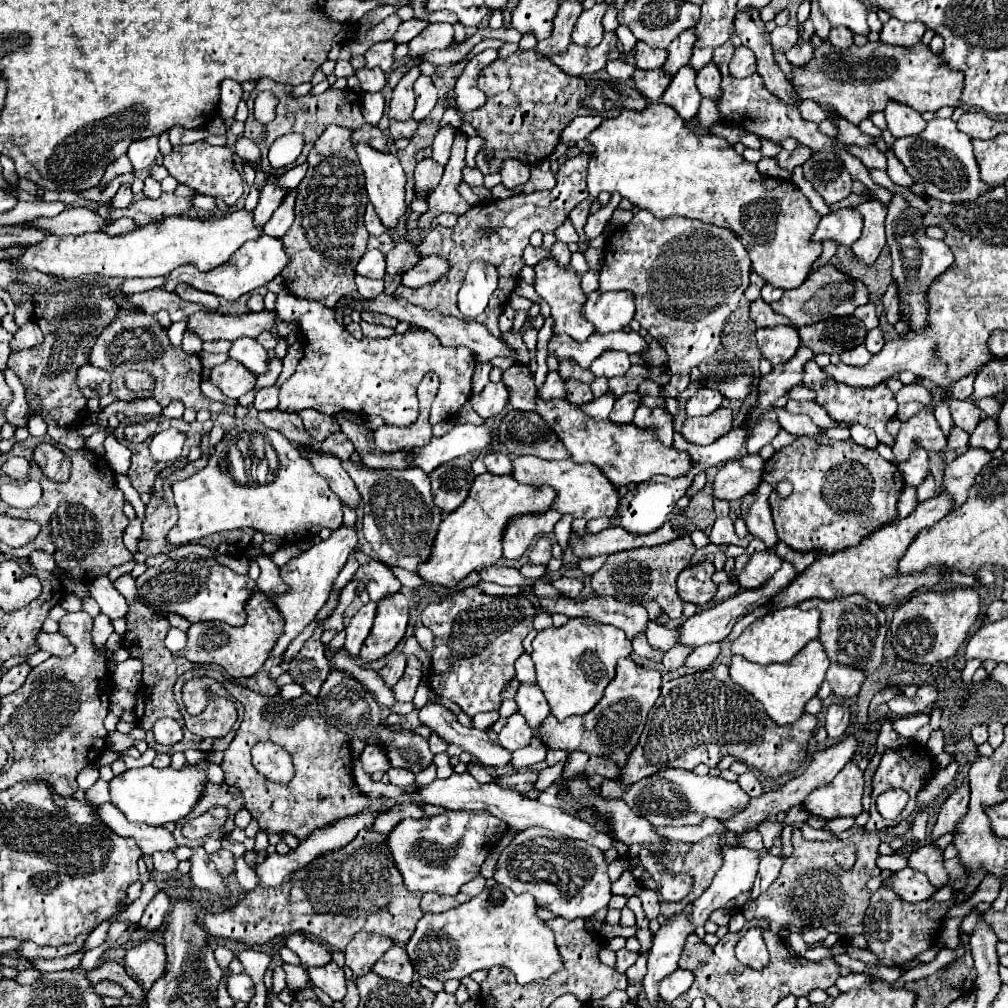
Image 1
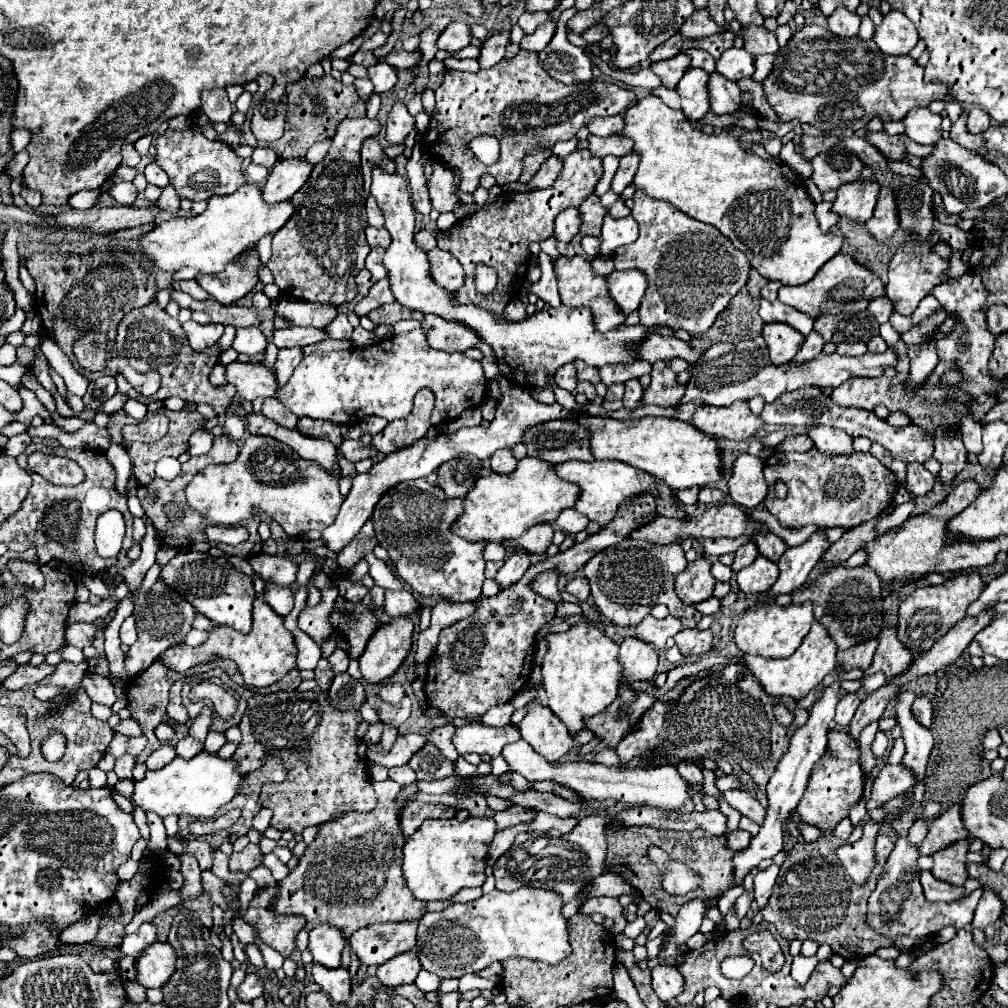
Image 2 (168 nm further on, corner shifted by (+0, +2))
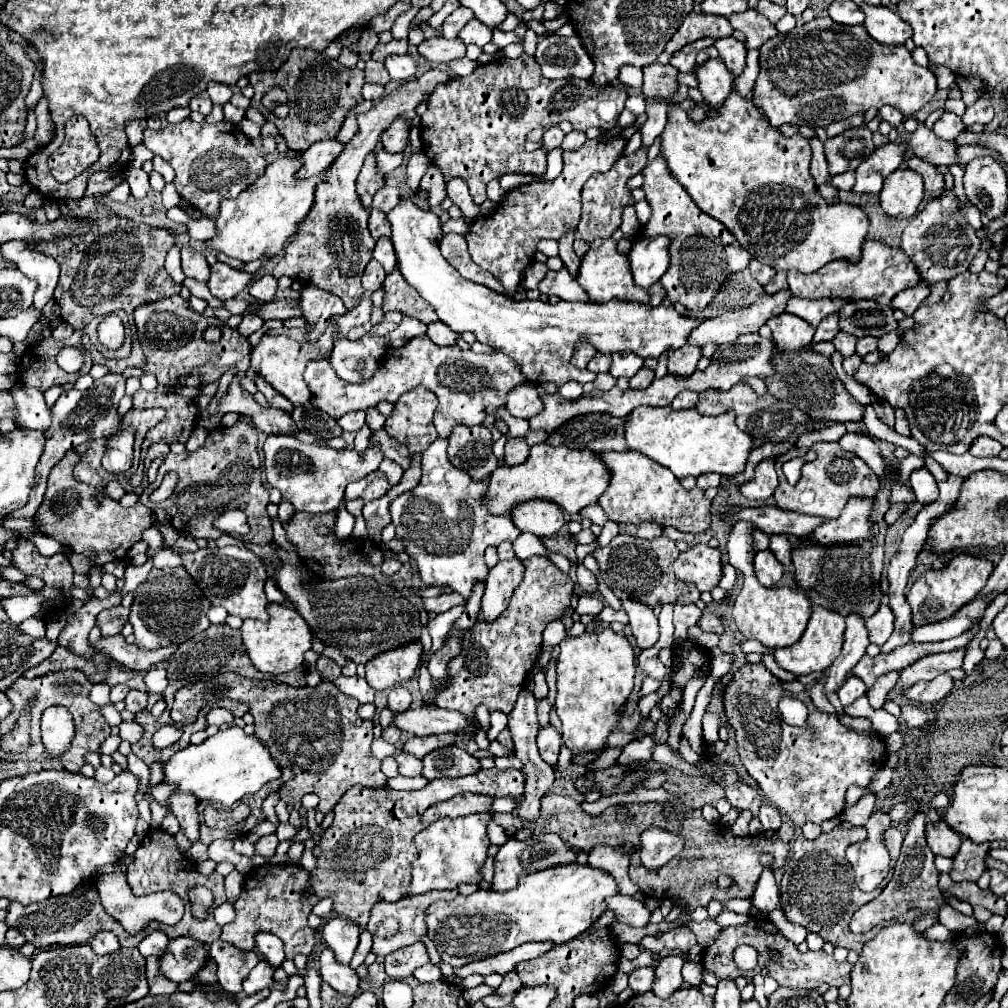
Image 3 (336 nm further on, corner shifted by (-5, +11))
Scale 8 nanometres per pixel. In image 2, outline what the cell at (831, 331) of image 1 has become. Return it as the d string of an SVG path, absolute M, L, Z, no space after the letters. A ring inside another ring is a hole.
M836 313L836 315L820 315L814 319L814 331L824 337L824 341L832 343L868 343L874 335L878 335L878 321L866 313Z

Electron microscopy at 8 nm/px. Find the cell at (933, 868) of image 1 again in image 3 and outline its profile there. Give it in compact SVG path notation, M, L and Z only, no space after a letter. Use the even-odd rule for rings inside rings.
M965 840L961 844L959 854L953 858L955 868L951 872L951 878L955 882L977 882L979 876L987 870L985 866L985 856L989 852L989 844L975 844L971 840Z

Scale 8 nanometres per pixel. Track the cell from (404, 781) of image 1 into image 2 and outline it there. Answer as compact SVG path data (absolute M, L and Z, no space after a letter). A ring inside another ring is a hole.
M402 765L402 767L396 767L396 769L390 769L390 779L394 779L398 785L410 785L416 781L416 773L412 773L412 769L408 765Z

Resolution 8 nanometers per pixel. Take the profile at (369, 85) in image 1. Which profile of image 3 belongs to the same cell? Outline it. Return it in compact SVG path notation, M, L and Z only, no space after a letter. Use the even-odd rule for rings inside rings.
M405 54L405 56L389 56L385 60L385 68L387 68L387 72L389 72L389 76L393 80L409 80L419 70L417 62L409 54Z

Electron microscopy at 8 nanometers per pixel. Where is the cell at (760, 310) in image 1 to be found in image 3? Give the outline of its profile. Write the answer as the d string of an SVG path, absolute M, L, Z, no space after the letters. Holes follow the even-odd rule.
M791 298L787 302L787 312L807 320L811 326L817 326L827 314L839 312L847 302L853 302L849 298L819 298L819 300L809 300L809 298Z

